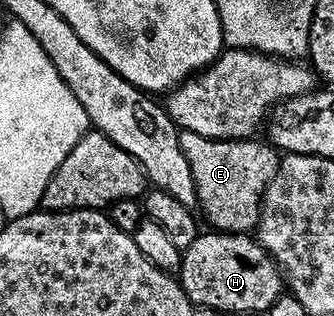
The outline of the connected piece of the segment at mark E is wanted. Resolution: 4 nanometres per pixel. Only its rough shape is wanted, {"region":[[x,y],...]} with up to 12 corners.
{"region":[[180,135],[217,232],[241,232],[277,175],[272,145]]}

